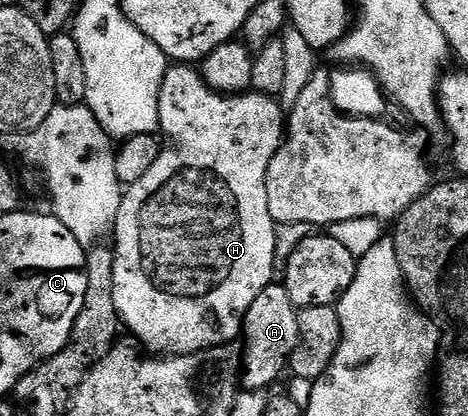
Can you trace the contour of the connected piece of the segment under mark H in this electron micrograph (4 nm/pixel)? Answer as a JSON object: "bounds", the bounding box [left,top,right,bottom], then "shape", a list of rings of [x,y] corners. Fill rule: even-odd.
{"bounds":[113,64,285,356],"shape":[[[171,64],[161,84],[159,93],[159,130],[162,137],[171,143],[164,145],[157,156],[157,164],[149,168],[149,172],[137,184],[126,187],[123,203],[117,212],[117,220],[113,231],[113,249],[115,251],[115,267],[113,268],[113,300],[117,304],[120,323],[127,326],[139,337],[140,347],[148,346],[155,356],[182,356],[198,354],[202,351],[223,346],[226,342],[236,341],[243,329],[243,319],[247,317],[249,308],[266,286],[272,285],[275,274],[275,230],[277,224],[269,216],[269,196],[265,192],[265,180],[269,160],[285,137],[285,113],[274,97],[248,92],[246,94],[219,94],[205,84],[202,73],[191,64]]]}

